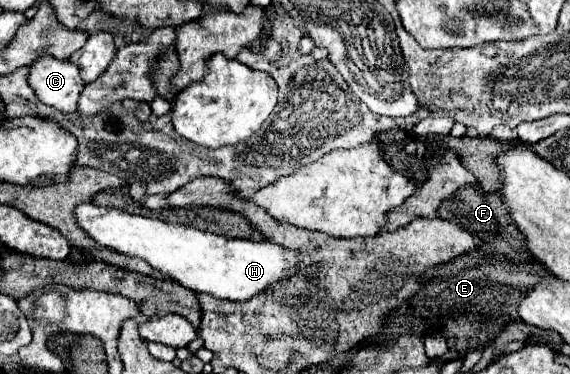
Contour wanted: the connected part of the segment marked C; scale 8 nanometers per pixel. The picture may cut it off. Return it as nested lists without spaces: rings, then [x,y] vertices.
[[[41,57],[37,65],[31,65],[29,85],[43,103],[61,109],[63,113],[75,113],[85,81],[75,63]]]

